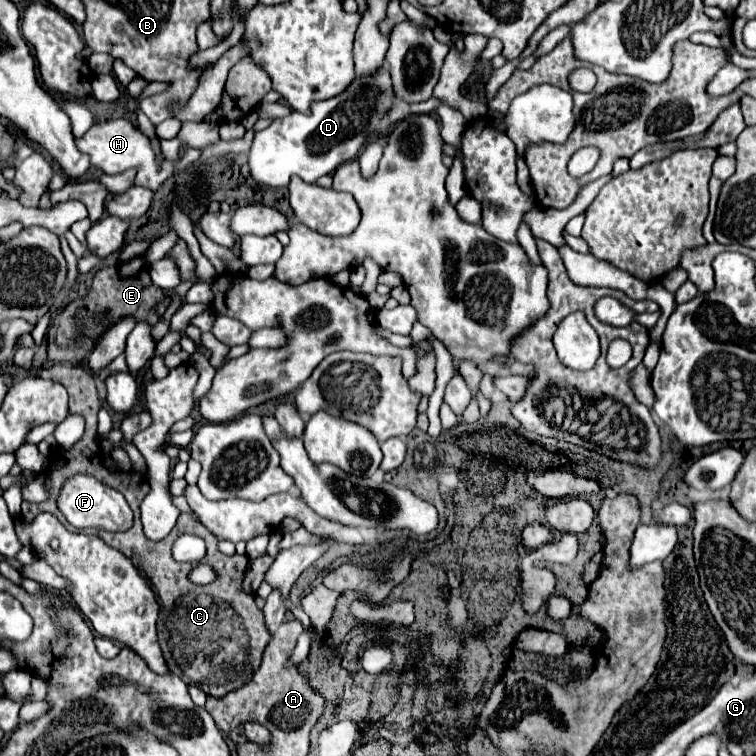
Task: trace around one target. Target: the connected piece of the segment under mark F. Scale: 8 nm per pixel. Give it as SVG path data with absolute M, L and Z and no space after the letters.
M77 474L77 476L69 478L61 490L57 504L59 504L59 510L65 514L65 518L69 520L69 524L73 524L79 530L105 528L111 532L119 532L119 530L129 530L133 526L133 512L131 512L129 504L125 502L123 494L115 492L113 488L109 488L105 484L95 482L91 476Z

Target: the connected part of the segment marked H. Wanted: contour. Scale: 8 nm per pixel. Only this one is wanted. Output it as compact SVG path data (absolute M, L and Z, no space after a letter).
M123 118L95 122L95 126L83 138L77 138L75 144L79 146L81 152L89 154L91 164L101 168L105 174L115 176L115 174L123 174L125 170L131 170L131 168L137 170L135 178L133 178L133 186L157 190L165 180L169 180L177 172L177 164L165 156L163 156L163 160L159 160L159 156L153 150L151 138L145 136L139 128L135 128L129 120L123 120Z

